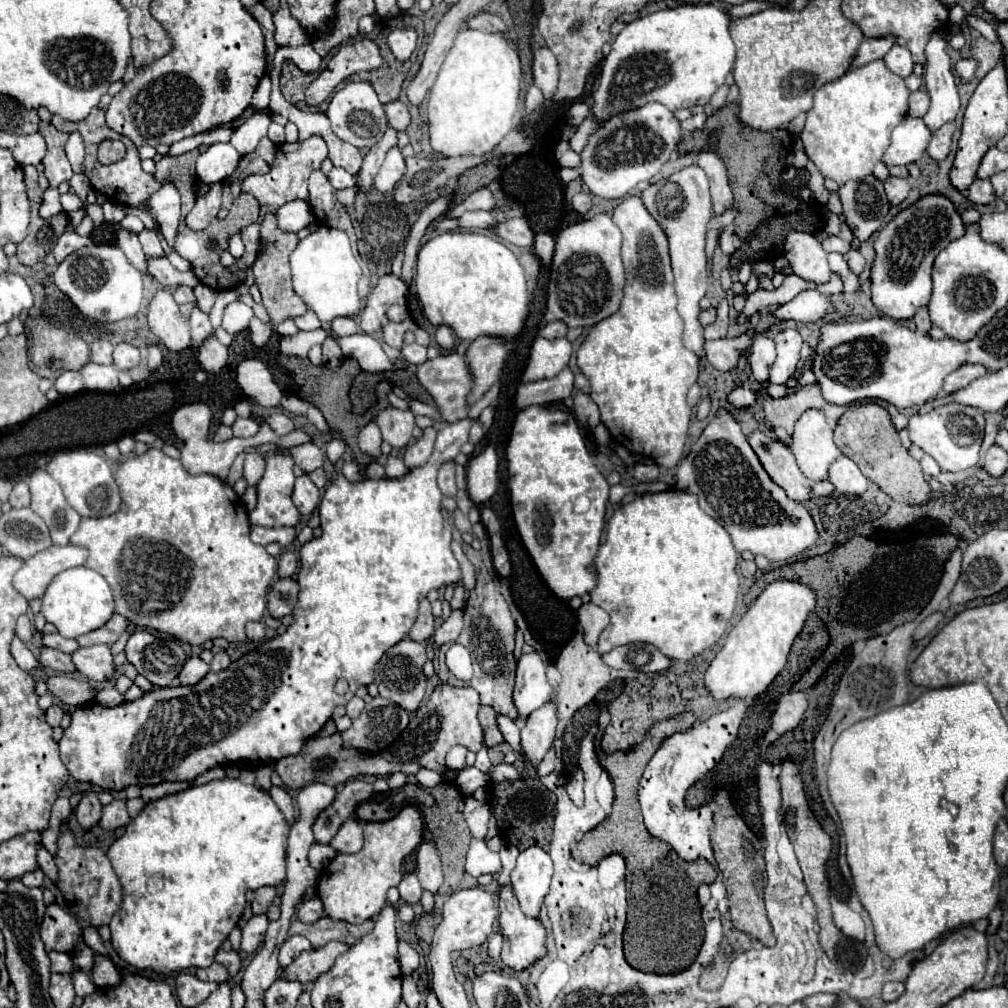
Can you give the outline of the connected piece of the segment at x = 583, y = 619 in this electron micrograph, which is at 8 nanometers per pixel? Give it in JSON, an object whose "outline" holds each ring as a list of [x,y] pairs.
{"outline":[[[584,603],[577,612],[578,622],[584,632],[584,641],[588,645],[596,645],[602,629],[610,623],[610,617],[604,609],[594,603]]]}

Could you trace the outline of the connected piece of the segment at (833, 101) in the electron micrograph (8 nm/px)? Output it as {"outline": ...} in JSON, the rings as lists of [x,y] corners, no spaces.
{"outline":[[[876,59],[864,67],[852,69],[848,73],[844,73],[842,77],[838,77],[836,81],[826,83],[824,87],[820,87],[816,91],[814,105],[806,113],[806,125],[800,133],[806,155],[810,157],[810,161],[814,161],[814,165],[818,167],[818,171],[824,177],[834,179],[840,187],[846,181],[864,179],[864,177],[872,175],[874,165],[880,161],[882,153],[890,145],[892,129],[898,123],[902,123],[904,117],[908,115],[908,97],[910,97],[910,91],[906,87],[904,79],[900,75],[894,75],[882,59]]]}

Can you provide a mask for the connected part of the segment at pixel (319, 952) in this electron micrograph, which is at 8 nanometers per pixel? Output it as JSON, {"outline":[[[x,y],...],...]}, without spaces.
{"outline":[[[330,941],[320,949],[312,949],[302,953],[300,957],[296,957],[292,961],[290,967],[286,967],[280,977],[284,981],[298,981],[298,983],[310,983],[314,981],[318,975],[326,973],[332,965],[334,959],[344,953],[348,949],[346,943],[338,943],[338,941]]]}

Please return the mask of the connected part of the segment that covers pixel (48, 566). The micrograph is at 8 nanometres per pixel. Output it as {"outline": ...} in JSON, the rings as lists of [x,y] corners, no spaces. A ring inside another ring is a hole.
{"outline":[[[52,545],[50,549],[44,549],[42,553],[24,561],[22,569],[14,575],[14,589],[28,601],[40,599],[48,583],[58,573],[70,567],[84,565],[84,561],[86,561],[86,549],[74,545],[64,547]]]}

